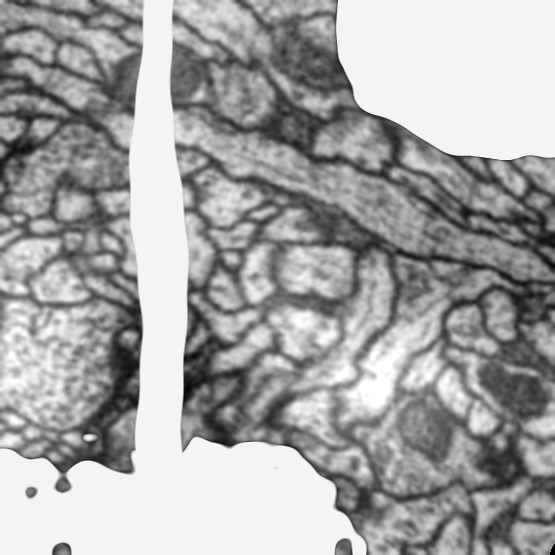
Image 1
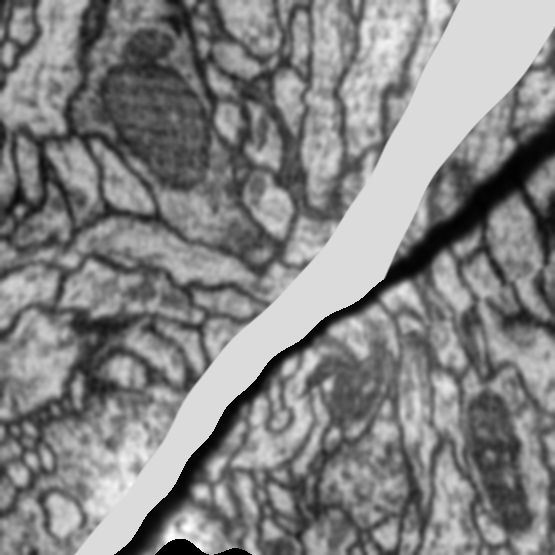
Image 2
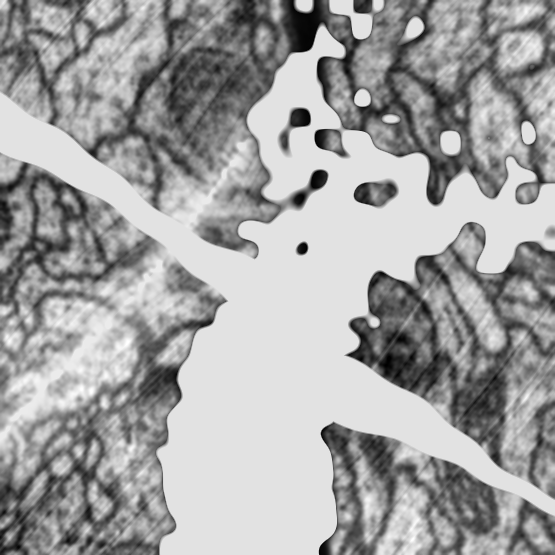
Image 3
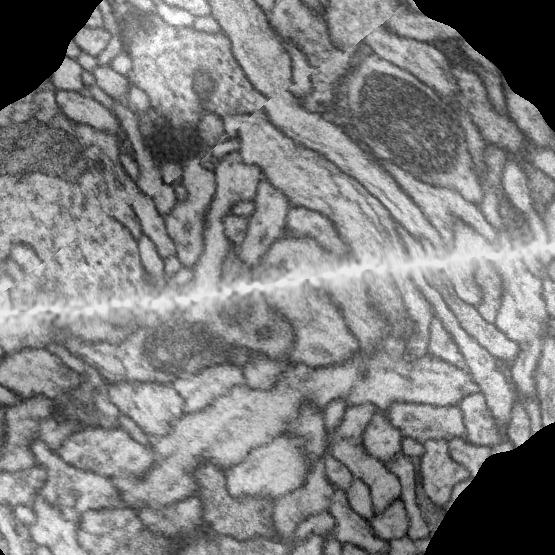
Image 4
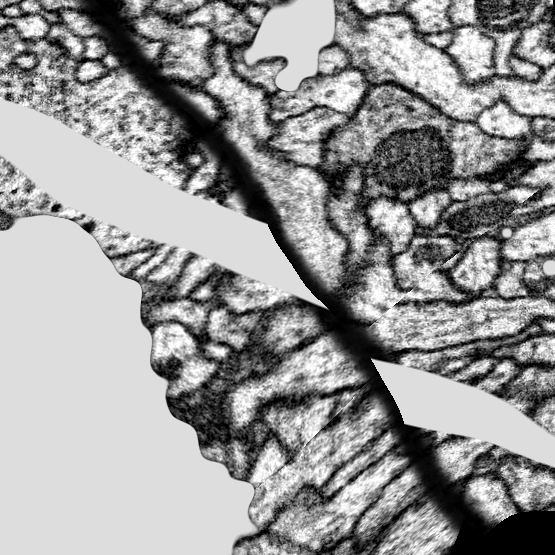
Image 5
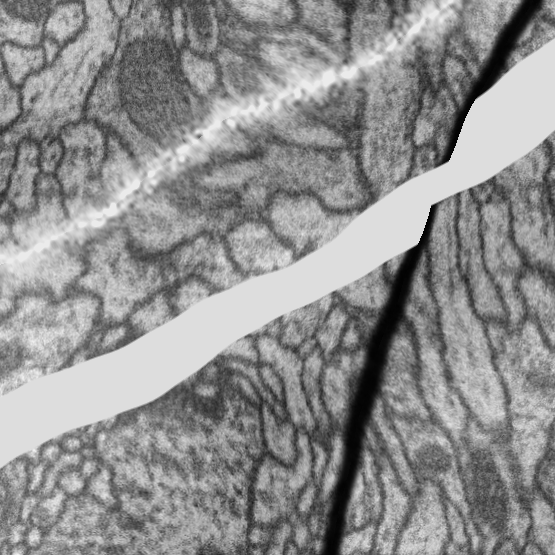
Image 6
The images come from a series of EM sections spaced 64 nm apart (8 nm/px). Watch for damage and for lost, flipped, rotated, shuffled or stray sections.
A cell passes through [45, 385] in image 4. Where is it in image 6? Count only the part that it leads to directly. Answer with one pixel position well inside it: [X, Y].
[120, 280]

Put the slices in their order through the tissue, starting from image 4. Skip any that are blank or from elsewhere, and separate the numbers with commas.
4, 1, 5, 6, 3, 2

